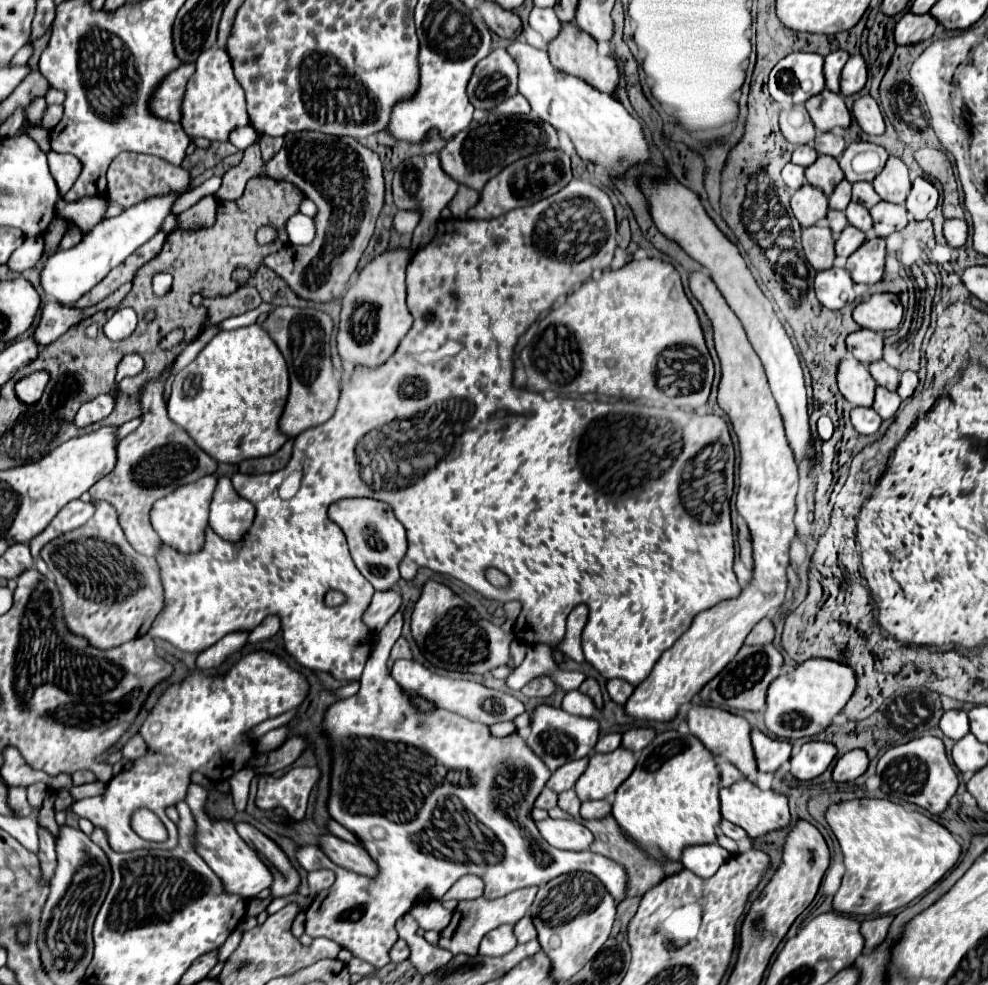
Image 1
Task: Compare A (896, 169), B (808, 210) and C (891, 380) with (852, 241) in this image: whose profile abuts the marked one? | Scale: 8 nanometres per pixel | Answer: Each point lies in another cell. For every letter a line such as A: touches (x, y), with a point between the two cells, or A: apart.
A: apart
B: apart
C: apart

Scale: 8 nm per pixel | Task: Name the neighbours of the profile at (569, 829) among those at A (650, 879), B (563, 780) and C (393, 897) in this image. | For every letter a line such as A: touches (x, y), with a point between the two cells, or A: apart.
A: touches (589, 830)
B: apart
C: touches (554, 846)

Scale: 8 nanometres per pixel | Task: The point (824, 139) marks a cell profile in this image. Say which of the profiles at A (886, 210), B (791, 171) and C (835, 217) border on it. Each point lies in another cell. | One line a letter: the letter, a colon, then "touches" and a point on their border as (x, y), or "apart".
A: apart
B: apart
C: apart

